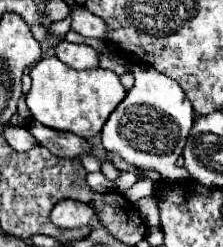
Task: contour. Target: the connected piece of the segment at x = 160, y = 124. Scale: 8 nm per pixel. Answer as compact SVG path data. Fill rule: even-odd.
M134 66L132 74L136 84L106 120L100 132L102 146L118 152L132 166L154 168L166 182L184 182L188 172L178 170L176 160L182 154L188 132L194 124L194 108L180 86L172 78L156 72L152 66Z

